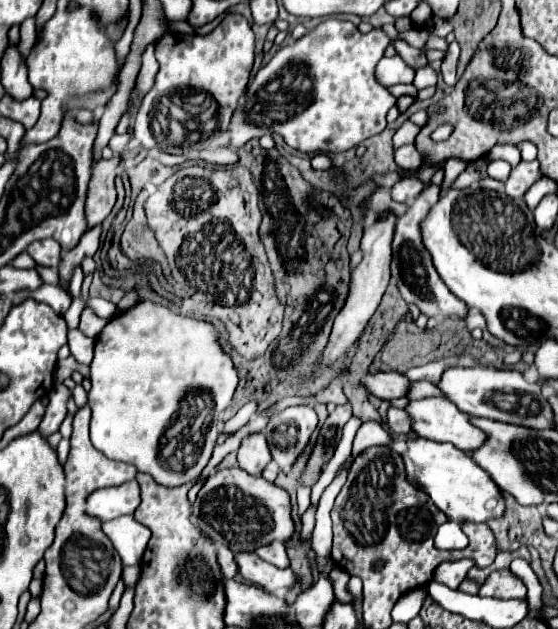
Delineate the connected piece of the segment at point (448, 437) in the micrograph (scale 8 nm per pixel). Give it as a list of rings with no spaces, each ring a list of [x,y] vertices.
[[[427,397],[427,399],[419,399],[419,401],[411,401],[407,405],[407,413],[413,417],[413,431],[419,437],[425,437],[425,439],[431,439],[437,443],[453,443],[461,451],[477,451],[489,439],[485,431],[481,431],[479,427],[475,427],[471,423],[471,417],[467,413],[459,411],[455,407],[455,403],[449,403],[447,399]]]

